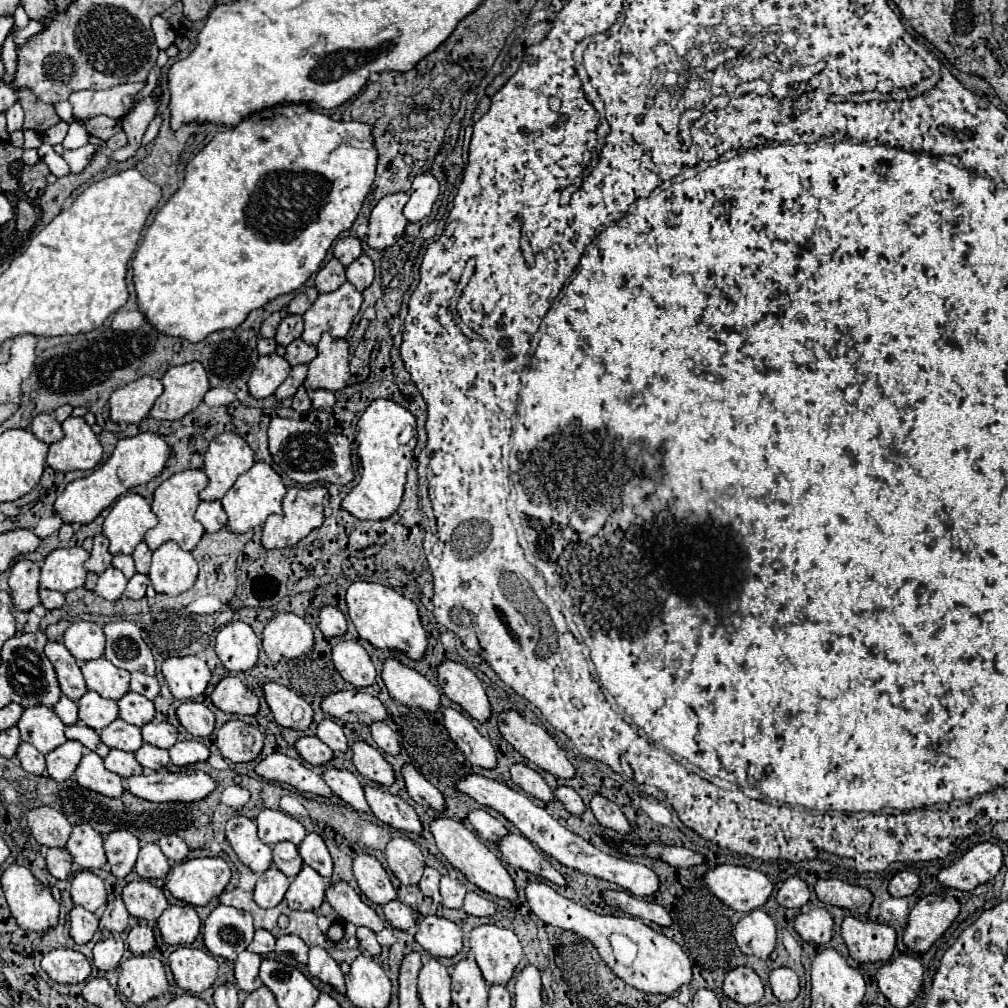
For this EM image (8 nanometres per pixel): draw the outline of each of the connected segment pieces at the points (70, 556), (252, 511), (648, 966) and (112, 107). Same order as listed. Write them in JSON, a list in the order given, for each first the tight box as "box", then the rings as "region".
[{"box":[40,548,88,594],"region":[[[56,548],[44,560],[40,586],[48,590],[58,590],[62,594],[82,588],[86,580],[84,562],[88,560],[88,552],[84,548]]]},{"box":[222,462,286,534],"region":[[[256,462],[248,472],[244,472],[234,486],[224,494],[222,508],[228,516],[228,528],[234,534],[244,534],[256,526],[262,526],[264,520],[270,514],[280,514],[282,512],[282,498],[286,494],[286,486],[282,484],[282,478],[264,462]]]},{"box":[526,882,692,994],"region":[[[528,882],[526,886],[526,898],[532,912],[558,928],[570,930],[578,936],[584,936],[594,944],[602,960],[608,964],[608,968],[622,978],[626,984],[652,994],[674,994],[680,990],[680,986],[688,984],[692,980],[692,966],[688,956],[682,952],[682,948],[666,938],[664,934],[652,930],[646,926],[640,918],[626,918],[626,916],[602,916],[596,914],[564,896],[560,896],[550,884],[546,882]]]},{"box":[68,82,144,120],"region":[[[144,82],[134,84],[120,84],[110,90],[82,90],[74,92],[68,100],[74,108],[76,120],[88,120],[94,116],[108,116],[114,120],[122,120],[126,112],[132,108],[136,94],[144,88]]]}]

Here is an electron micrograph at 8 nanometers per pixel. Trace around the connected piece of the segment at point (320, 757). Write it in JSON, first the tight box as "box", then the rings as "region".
{"box":[296,736,334,766],"region":[[[302,736],[296,742],[296,750],[312,766],[322,766],[334,758],[334,752],[316,736]]]}

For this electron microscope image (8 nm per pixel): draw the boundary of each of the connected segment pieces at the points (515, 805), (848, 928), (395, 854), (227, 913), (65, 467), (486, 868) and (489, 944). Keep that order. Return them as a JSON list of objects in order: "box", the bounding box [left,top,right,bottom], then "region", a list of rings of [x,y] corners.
[{"box":[460,774,658,896],"region":[[[472,774],[472,776],[466,776],[464,780],[460,780],[460,790],[464,794],[468,794],[470,798],[474,798],[478,804],[500,812],[508,822],[512,822],[522,832],[522,836],[526,836],[532,844],[536,844],[548,856],[556,858],[562,866],[570,866],[578,872],[602,878],[602,880],[612,882],[612,884],[618,884],[618,886],[630,890],[634,896],[652,896],[658,890],[658,876],[654,874],[652,868],[648,868],[644,864],[638,864],[638,862],[622,860],[618,856],[604,854],[602,850],[598,850],[590,842],[582,840],[580,836],[566,830],[562,824],[558,824],[544,808],[536,806],[526,794],[516,792],[510,786],[502,784],[502,782],[496,782],[496,780],[478,776],[478,774]]]},{"box":[842,916,896,962],"region":[[[848,916],[842,922],[842,938],[848,946],[850,958],[854,958],[856,962],[886,962],[896,946],[896,932],[894,928],[886,926],[886,924],[876,924],[876,922],[862,922],[858,918]]]},{"box":[386,838,424,886],"region":[[[392,838],[386,844],[386,862],[402,884],[408,886],[420,882],[424,870],[424,856],[410,838]]]},{"box":[204,904,254,960],"region":[[[218,904],[204,922],[204,946],[212,956],[236,960],[248,948],[254,936],[252,916],[232,906]]]},{"box":[46,418,102,472],"region":[[[66,418],[62,422],[64,438],[48,450],[46,462],[56,472],[92,470],[102,458],[102,446],[92,428],[82,418]]]},{"box":[430,816,518,902],"region":[[[440,816],[436,820],[432,820],[430,824],[430,830],[436,838],[436,844],[438,844],[438,850],[446,856],[446,860],[456,868],[460,870],[474,886],[478,886],[482,892],[488,892],[496,898],[504,898],[504,900],[510,900],[514,902],[518,898],[516,894],[516,886],[514,886],[514,880],[510,878],[506,866],[500,862],[500,858],[488,850],[488,846],[484,842],[478,840],[476,834],[472,834],[470,830],[466,830],[462,826],[462,822],[456,822],[456,820],[450,820],[446,816]]]},{"box":[470,924,522,984],"region":[[[494,924],[478,926],[470,932],[470,950],[482,970],[484,980],[492,984],[508,984],[514,968],[522,960],[522,946],[512,930]]]}]

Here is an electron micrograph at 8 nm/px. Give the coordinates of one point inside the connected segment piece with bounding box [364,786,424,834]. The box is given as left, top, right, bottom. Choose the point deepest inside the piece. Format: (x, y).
(389, 809)

